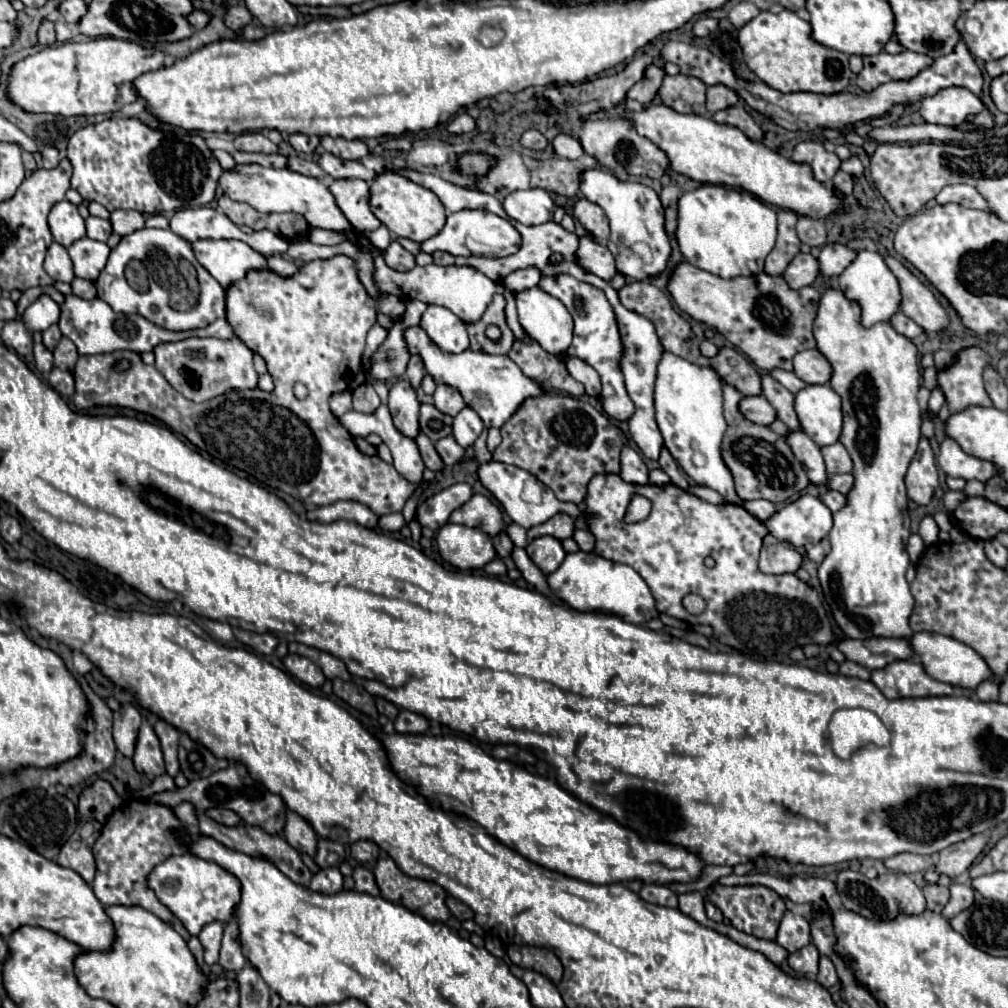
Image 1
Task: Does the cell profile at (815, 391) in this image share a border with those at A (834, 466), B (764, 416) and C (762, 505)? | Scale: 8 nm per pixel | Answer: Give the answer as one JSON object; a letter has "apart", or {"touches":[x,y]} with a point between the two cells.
{"A":{"touches":[828,444]},"B":"apart","C":"apart"}

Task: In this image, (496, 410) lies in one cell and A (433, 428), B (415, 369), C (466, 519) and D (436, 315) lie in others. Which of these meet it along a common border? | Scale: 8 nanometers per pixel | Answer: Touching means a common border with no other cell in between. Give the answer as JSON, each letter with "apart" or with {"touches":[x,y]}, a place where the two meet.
{"A":"apart","B":{"touches":[421,360]},"C":"apart","D":{"touches":[437,344]}}

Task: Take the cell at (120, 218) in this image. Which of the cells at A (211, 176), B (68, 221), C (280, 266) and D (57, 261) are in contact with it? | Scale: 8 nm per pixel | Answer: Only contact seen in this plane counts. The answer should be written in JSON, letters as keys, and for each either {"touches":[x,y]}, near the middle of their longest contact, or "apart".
{"A":{"touches":[129,209]},"B":"apart","C":"apart","D":"apart"}

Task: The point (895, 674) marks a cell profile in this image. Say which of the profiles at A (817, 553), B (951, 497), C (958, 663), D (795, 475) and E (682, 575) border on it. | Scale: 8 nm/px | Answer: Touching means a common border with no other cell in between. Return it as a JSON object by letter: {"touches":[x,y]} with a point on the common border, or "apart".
{"A":"apart","B":"apart","C":{"touches":[931,676]},"D":"apart","E":{"touches":[892,662]}}

